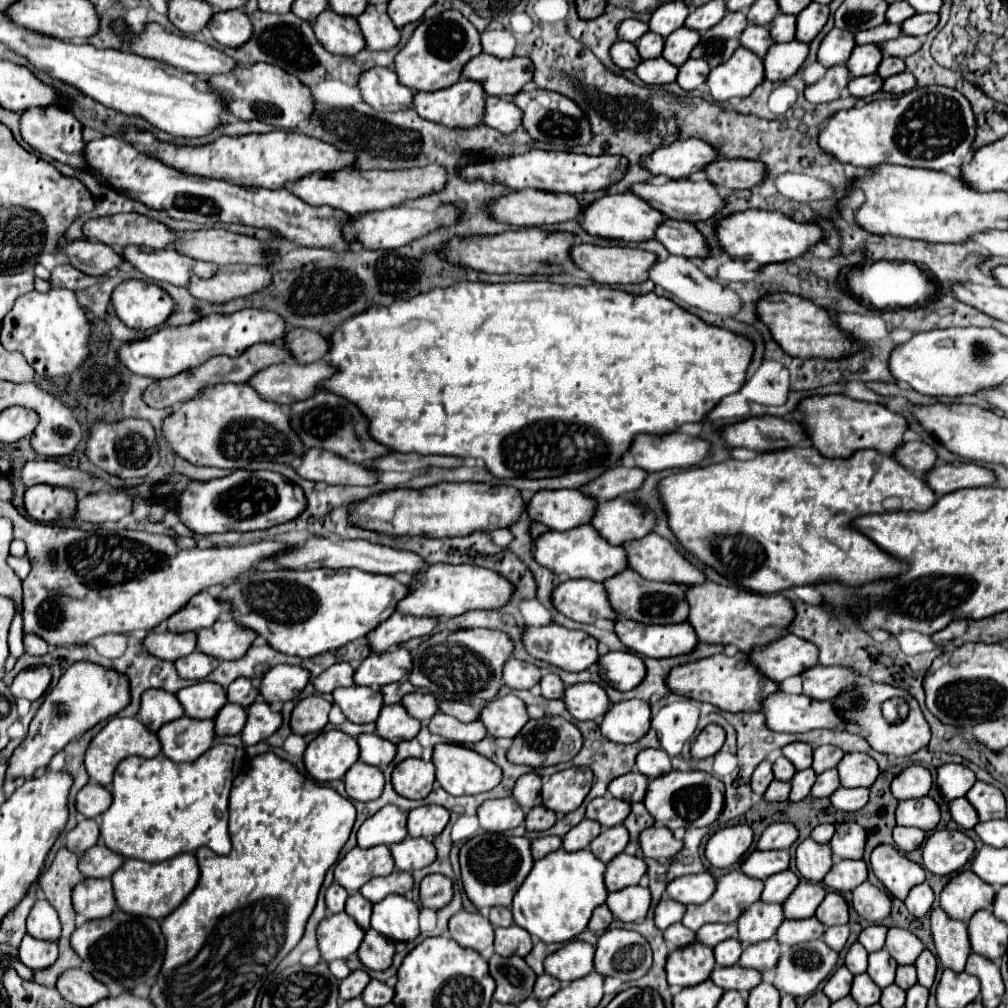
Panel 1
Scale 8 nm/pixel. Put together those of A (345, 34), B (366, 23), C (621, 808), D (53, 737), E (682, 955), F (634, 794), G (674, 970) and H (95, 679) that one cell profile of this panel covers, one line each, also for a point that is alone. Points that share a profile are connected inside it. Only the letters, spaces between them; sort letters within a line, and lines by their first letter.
A
B
C
D H
E G
F

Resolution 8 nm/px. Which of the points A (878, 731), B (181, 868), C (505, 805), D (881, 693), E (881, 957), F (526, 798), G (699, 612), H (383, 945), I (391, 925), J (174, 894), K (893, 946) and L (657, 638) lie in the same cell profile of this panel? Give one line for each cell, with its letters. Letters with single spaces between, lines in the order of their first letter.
A D
B J
C
E
F
G
H
I
K
L

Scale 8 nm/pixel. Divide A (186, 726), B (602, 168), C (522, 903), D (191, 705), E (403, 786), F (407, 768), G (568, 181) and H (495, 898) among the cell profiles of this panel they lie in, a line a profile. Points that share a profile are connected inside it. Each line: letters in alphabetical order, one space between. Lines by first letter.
A
B G
C
D
E F
H

